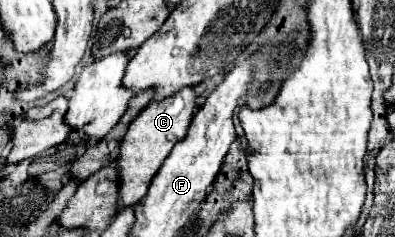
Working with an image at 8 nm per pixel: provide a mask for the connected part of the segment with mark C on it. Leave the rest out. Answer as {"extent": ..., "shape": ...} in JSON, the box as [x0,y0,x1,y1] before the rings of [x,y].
{"extent":[118,87,200,211],"shape":[[[186,87],[174,93],[174,97],[164,97],[162,101],[150,101],[148,107],[130,123],[128,133],[122,139],[122,149],[118,157],[120,181],[122,181],[122,197],[118,203],[118,211],[130,205],[136,205],[150,187],[154,173],[162,167],[162,161],[170,155],[170,149],[186,137],[190,121],[200,107],[200,93],[196,87]]]}

